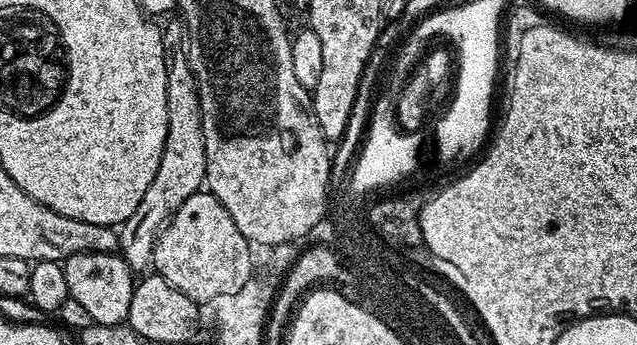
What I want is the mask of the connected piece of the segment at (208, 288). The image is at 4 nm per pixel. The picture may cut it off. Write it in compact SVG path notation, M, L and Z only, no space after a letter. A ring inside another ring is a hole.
M198 191L173 213L169 224L157 236L152 268L175 291L183 291L192 301L208 303L217 296L235 296L254 276L250 244L243 231L235 227L231 215L227 215L223 203L208 191Z

